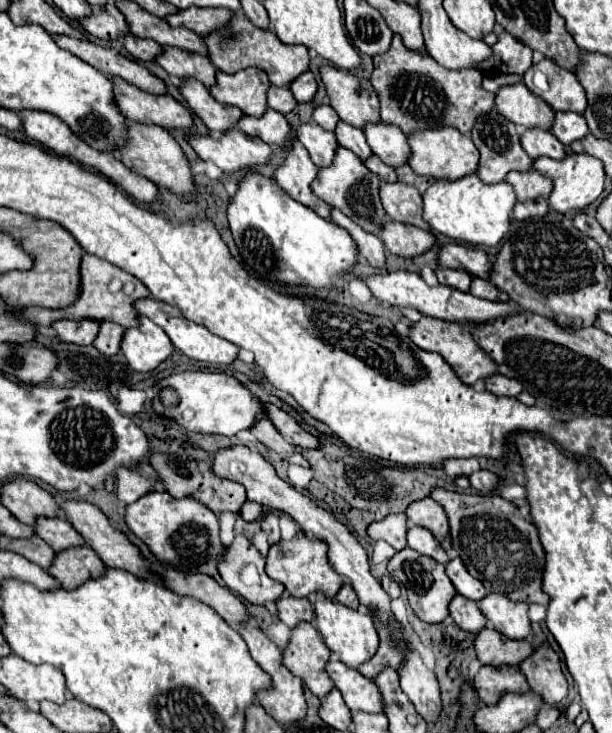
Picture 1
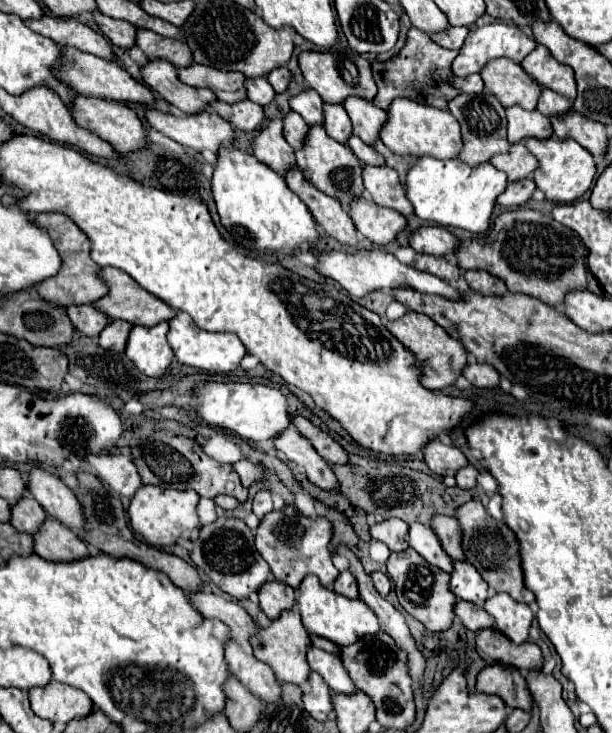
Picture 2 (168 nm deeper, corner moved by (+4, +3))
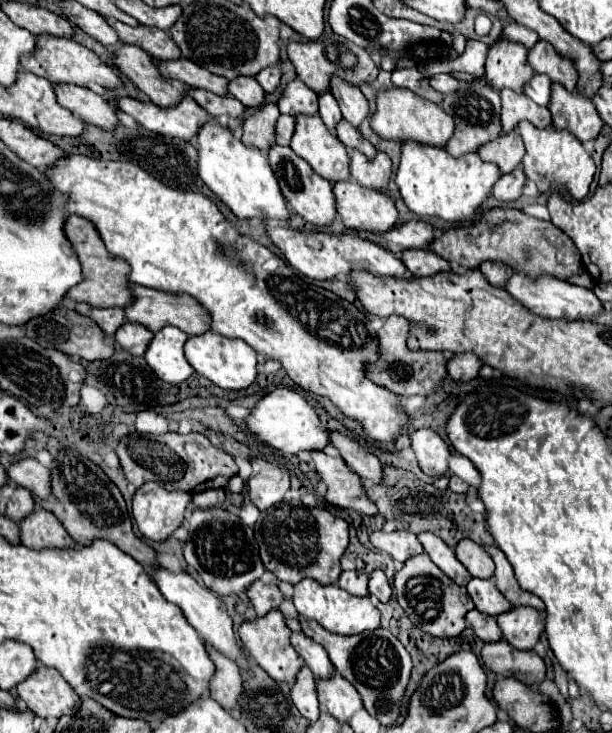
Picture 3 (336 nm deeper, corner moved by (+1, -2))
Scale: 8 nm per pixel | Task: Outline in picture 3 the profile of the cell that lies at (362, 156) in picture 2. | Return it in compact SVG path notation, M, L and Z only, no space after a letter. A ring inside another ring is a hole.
M341 119L337 123L337 137L339 141L347 147L347 149L361 149L367 157L373 157L375 155L375 147L359 133L359 129L355 129L353 125L349 125L345 119Z

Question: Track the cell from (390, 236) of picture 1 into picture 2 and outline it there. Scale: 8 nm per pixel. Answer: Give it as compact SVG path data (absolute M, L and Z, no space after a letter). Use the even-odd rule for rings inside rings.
M358 198L350 208L350 216L356 228L374 244L384 246L398 238L408 228L408 222L396 210L378 206L370 198Z

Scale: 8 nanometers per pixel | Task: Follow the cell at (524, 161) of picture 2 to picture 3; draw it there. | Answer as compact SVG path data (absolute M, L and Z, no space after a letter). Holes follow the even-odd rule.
M513 129L513 133L501 133L497 141L489 141L481 145L481 149L477 149L477 155L483 161L497 163L501 173L511 173L515 167L521 165L525 149L521 135L517 133L517 129Z

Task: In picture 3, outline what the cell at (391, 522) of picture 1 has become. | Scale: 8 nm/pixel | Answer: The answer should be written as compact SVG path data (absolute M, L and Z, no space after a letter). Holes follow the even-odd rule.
M373 531L371 543L375 549L389 553L395 561L401 561L401 563L413 555L423 553L423 545L417 541L417 535L409 531L393 531L393 533Z

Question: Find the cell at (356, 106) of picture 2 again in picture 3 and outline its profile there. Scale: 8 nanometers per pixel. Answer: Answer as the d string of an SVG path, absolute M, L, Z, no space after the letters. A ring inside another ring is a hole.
M331 77L329 83L329 91L337 99L343 119L347 119L353 127L359 127L361 121L369 115L369 103L365 95L359 91L359 87L349 85L341 77Z

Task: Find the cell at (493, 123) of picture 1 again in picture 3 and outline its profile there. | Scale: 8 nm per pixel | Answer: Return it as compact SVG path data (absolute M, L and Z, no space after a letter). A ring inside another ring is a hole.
M481 81L477 85L471 85L471 87L459 87L457 91L445 95L441 107L455 121L455 133L453 133L451 141L445 143L445 149L453 157L473 153L473 151L477 151L479 145L483 145L485 141L495 139L501 133L501 121L499 121L501 99L499 99L499 91L493 89L491 85L487 85L485 81Z

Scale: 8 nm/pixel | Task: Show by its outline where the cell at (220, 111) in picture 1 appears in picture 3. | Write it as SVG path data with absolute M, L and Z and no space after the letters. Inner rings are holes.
M123 43L121 49L113 51L111 61L125 77L135 83L135 87L139 87L159 107L177 105L187 95L185 91L189 87L185 87L181 81L165 79L159 73L157 65L153 65L153 59L141 47Z

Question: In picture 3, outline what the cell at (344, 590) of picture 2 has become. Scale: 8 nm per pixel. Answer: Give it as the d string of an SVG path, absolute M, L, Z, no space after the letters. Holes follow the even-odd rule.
M343 571L337 585L345 591L349 591L351 595L367 595L367 575L365 573L359 573L359 571Z

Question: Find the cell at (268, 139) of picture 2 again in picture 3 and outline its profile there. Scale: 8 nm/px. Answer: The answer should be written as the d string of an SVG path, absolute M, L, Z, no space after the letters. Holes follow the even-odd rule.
M267 103L259 107L253 115L247 115L243 119L243 137L241 141L245 145L253 145L261 151L269 151L269 147L275 143L275 121L279 117L279 109L275 103Z

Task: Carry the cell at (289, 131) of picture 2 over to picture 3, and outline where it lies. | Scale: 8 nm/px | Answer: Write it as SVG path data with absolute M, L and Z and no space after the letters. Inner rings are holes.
M281 115L277 119L277 125L275 125L275 143L289 145L293 129L295 129L295 119L291 115Z

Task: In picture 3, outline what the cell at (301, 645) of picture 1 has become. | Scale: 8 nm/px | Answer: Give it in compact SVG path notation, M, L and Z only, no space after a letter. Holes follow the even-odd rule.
M277 609L269 611L265 617L243 621L239 625L239 639L241 639L243 647L249 651L251 659L259 667L263 667L269 673L269 677L273 677L275 681L285 681L285 683L293 685L297 671L303 667L303 661L301 661L299 653L289 645L289 637L291 637L291 631L287 629L287 625L283 621L283 613Z

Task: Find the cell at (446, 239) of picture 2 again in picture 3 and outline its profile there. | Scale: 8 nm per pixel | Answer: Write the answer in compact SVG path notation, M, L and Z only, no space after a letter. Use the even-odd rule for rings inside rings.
M411 219L399 227L385 231L381 237L393 253L401 253L405 249L425 249L433 241L433 227L425 221Z

